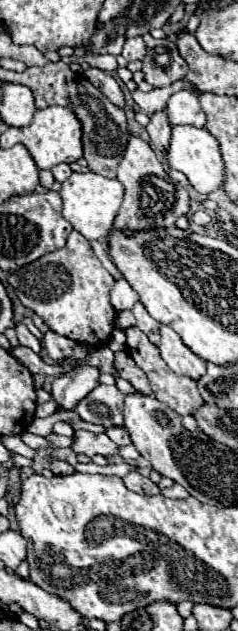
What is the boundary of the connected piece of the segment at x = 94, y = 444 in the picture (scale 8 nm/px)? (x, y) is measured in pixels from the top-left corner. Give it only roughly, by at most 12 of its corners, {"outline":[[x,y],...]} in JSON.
{"outline":[[75,432],[71,448],[89,458],[119,454],[105,434]]}

